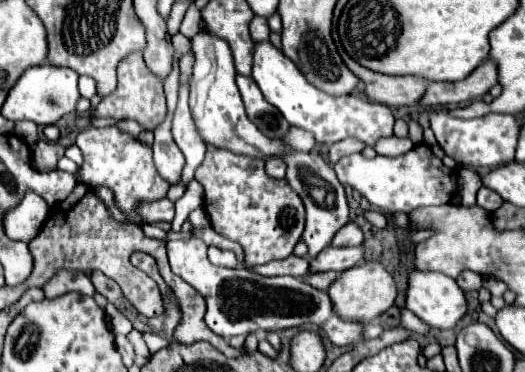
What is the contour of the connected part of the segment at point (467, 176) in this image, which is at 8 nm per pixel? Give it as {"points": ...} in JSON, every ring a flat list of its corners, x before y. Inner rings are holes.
{"points":[[460,168,458,172,460,178,460,194,462,194,462,204,474,204,476,202,476,192,482,186,482,178,476,170,468,170,468,168]]}

